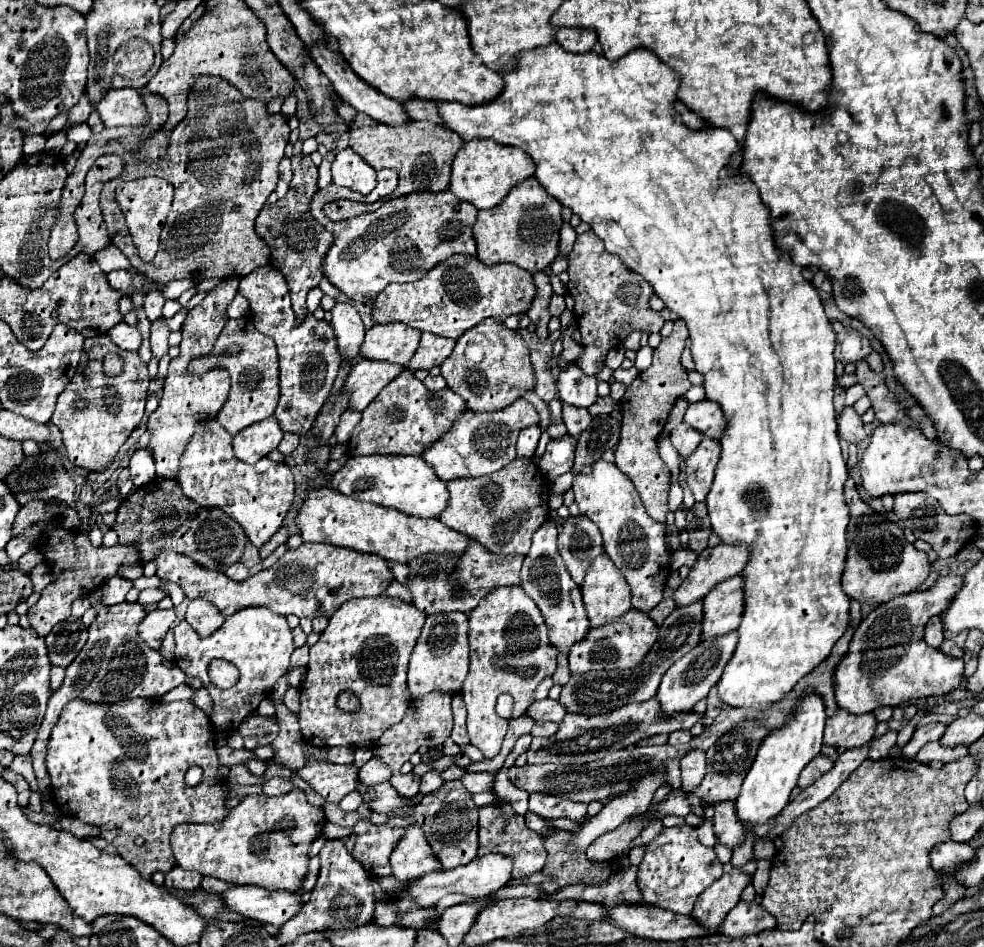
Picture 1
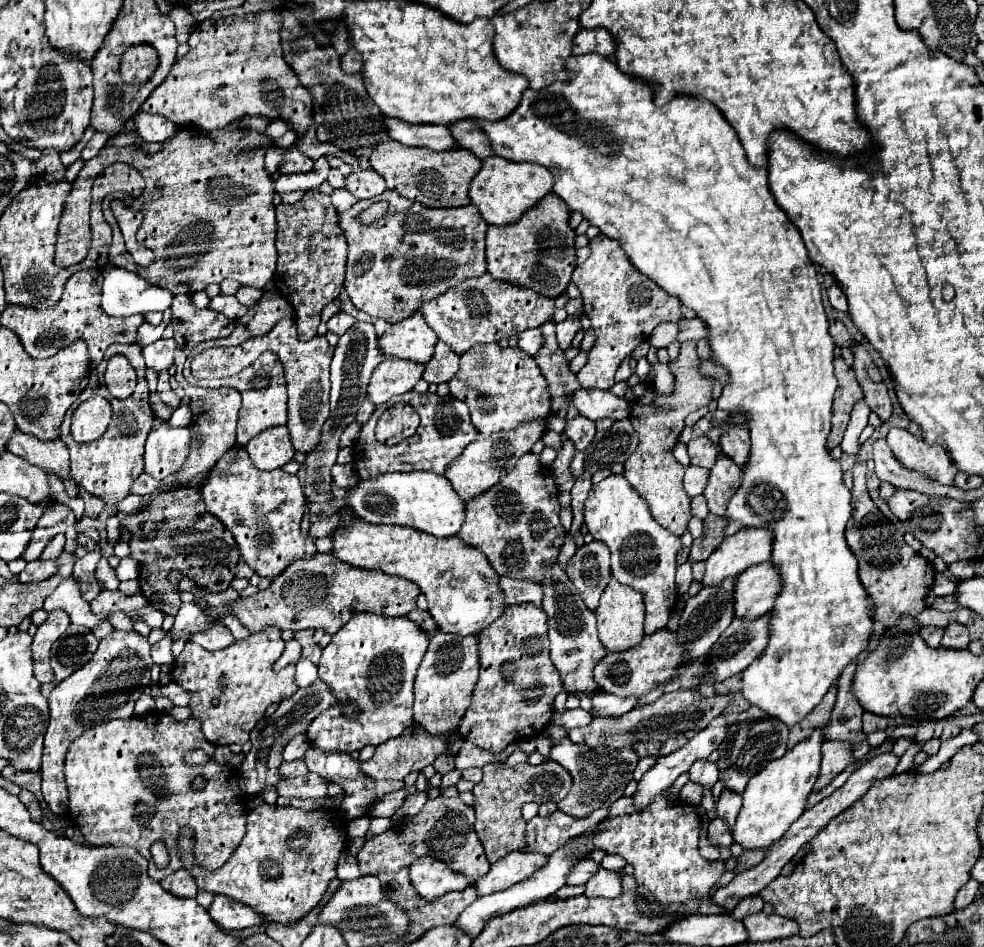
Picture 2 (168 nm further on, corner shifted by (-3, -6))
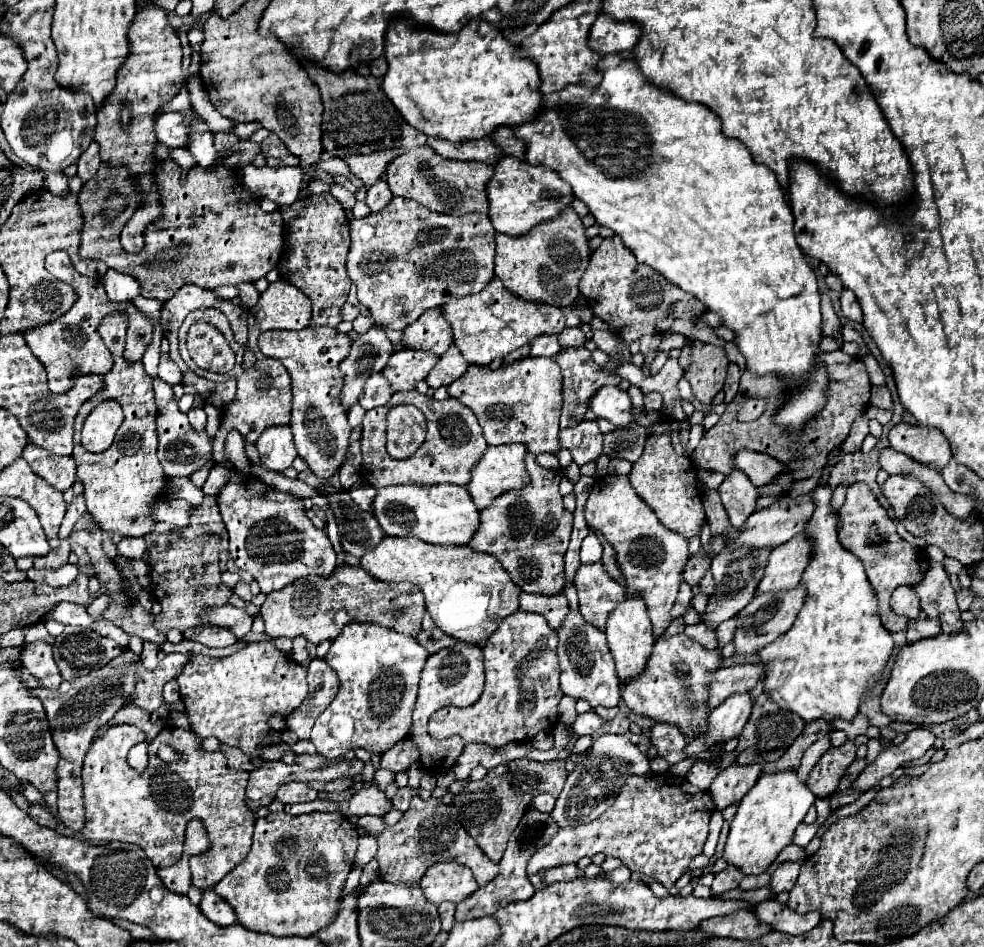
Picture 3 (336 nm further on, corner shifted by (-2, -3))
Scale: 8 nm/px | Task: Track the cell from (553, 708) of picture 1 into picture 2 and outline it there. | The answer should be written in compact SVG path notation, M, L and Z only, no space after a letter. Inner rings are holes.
M581 708L577 710L567 710L567 712L555 712L553 714L553 720L551 720L551 726L561 726L565 730L571 730L575 726L587 726L589 722L593 720L593 716Z

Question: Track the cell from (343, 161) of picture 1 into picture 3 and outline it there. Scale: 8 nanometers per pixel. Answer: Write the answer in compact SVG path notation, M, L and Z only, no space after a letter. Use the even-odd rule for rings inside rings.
M378 179L374 185L366 187L366 205L372 211L382 209L390 199L392 199L392 193L390 193L390 189L388 189L384 179Z

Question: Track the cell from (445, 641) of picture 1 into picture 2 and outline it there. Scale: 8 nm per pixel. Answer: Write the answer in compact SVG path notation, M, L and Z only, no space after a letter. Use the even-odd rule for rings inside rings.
M437 632L415 678L415 722L433 736L449 736L467 712L479 678L479 654L475 636Z

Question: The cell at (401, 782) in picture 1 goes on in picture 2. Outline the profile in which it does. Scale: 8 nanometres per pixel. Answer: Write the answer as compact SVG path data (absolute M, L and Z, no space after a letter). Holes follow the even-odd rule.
M395 790L395 792L389 792L387 796L381 796L379 800L375 800L375 804L371 804L371 812L367 812L367 816L369 818L375 818L375 816L391 818L403 804L405 796L407 796L405 790Z

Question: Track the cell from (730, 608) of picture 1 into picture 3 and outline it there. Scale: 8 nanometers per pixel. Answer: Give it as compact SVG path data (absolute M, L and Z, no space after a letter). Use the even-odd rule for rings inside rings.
M804 535L792 537L788 543L782 543L768 557L764 567L764 577L756 587L756 595L780 593L794 589L802 577L802 569L810 557L810 543Z

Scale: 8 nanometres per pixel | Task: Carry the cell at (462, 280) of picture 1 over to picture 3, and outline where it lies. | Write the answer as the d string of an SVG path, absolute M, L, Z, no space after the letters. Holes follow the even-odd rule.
M494 277L480 293L466 297L446 297L442 305L442 315L450 321L454 333L454 345L466 357L468 363L490 365L496 357L504 357L510 351L528 345L528 341L536 335L556 335L566 323L560 307L518 299L518 295L510 293L498 277Z

